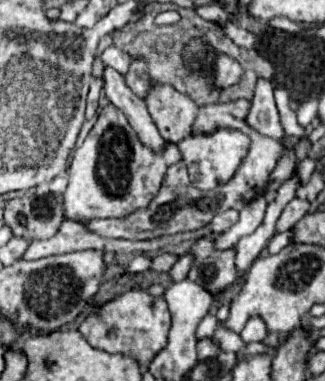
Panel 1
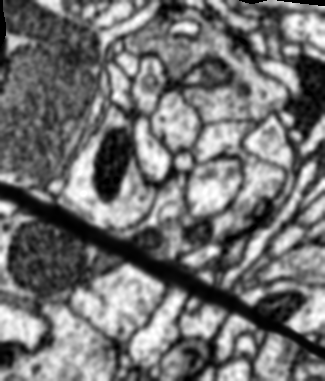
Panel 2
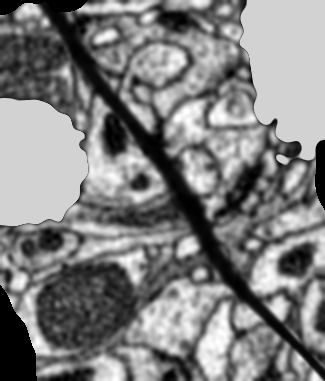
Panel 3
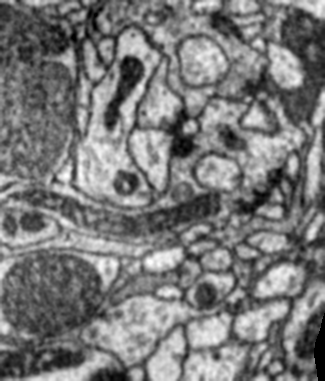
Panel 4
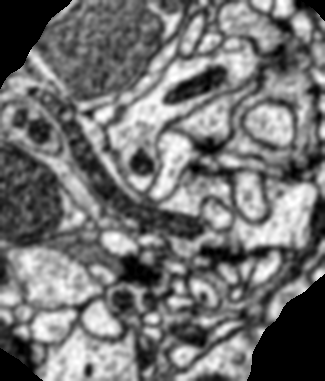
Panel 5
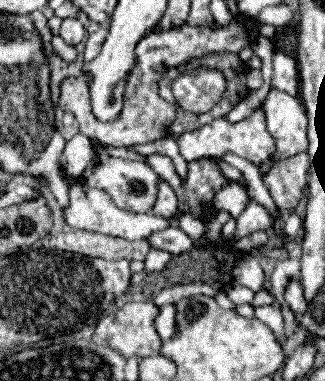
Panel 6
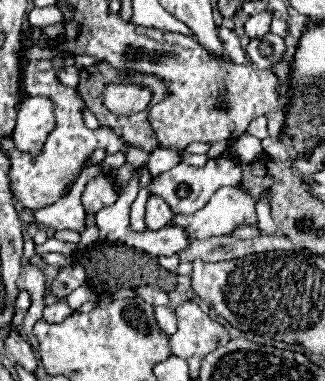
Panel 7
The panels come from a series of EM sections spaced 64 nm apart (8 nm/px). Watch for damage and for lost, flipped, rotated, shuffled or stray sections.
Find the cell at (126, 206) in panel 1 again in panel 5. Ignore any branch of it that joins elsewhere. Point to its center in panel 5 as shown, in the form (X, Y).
(133, 135)

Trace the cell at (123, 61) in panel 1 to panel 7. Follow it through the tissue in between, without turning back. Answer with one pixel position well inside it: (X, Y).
(231, 46)

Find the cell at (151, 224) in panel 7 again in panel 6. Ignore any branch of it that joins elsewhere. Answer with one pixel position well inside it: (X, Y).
(167, 202)

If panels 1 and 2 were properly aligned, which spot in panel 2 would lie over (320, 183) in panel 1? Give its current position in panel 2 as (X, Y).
(316, 215)

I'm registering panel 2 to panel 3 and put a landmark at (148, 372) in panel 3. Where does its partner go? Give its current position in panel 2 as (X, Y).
(78, 347)

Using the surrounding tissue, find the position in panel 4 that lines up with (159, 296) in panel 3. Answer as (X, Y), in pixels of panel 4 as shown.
(120, 302)

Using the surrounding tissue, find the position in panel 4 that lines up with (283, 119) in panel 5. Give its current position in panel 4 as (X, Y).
(208, 58)

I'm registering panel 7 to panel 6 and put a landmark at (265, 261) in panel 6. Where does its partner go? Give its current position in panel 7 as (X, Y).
(59, 261)

